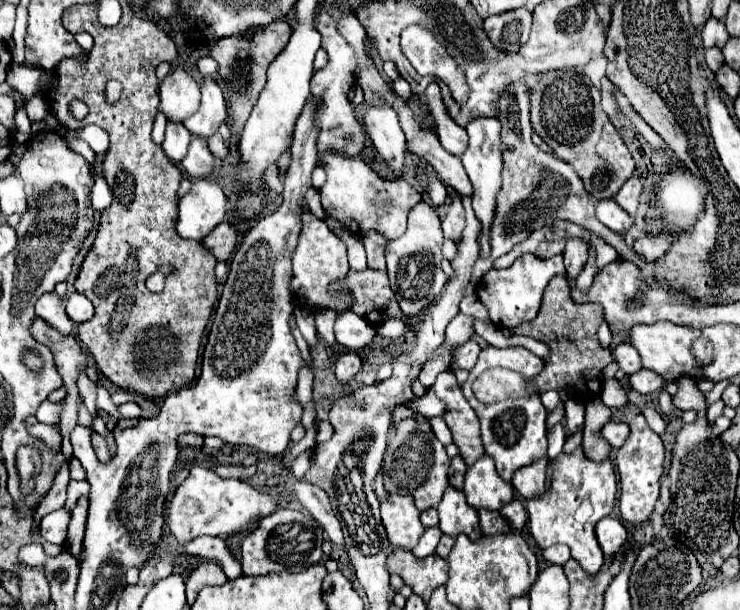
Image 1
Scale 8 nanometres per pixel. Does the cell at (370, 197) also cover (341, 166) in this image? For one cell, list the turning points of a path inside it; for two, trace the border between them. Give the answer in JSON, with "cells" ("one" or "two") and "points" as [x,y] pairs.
{"cells":"one","points":[[354,185]]}

